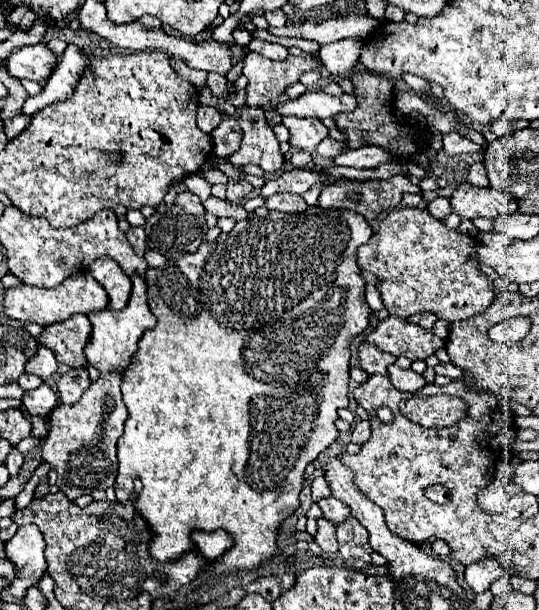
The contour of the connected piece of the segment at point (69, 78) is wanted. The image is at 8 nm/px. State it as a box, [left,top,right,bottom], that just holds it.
[22,44,86,116]

